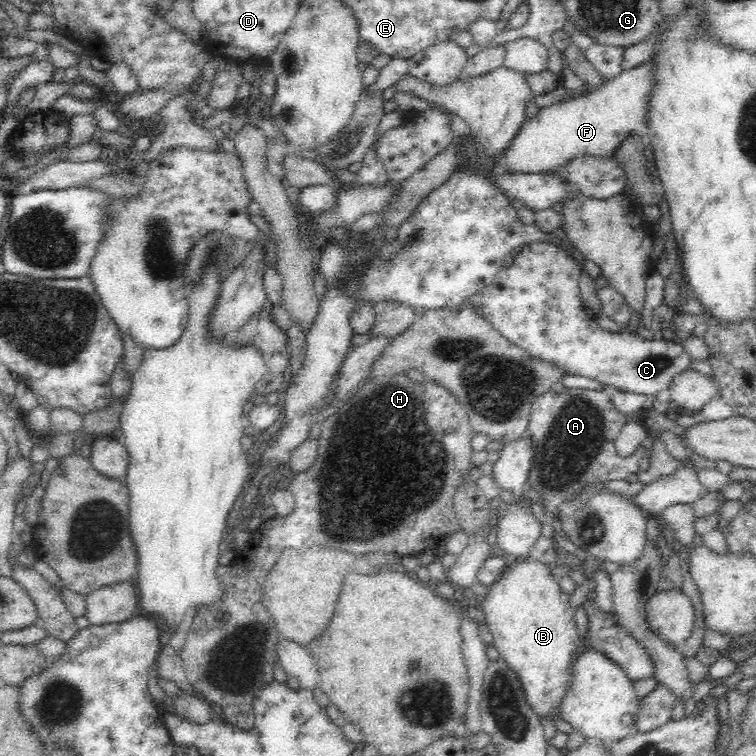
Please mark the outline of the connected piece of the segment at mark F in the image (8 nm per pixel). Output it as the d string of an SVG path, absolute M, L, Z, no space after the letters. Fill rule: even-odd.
M646 61L634 68L622 69L618 76L604 80L586 96L574 96L541 108L536 116L522 123L497 165L504 166L509 174L546 173L558 171L578 156L613 156L614 150L634 133L638 124L646 125L652 86L652 63Z

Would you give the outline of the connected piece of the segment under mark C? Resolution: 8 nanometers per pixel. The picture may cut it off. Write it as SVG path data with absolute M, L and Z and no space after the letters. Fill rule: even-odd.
M537 241L522 246L510 268L502 269L498 280L483 288L480 303L484 309L483 318L490 323L494 331L507 338L512 344L523 348L528 354L546 362L553 362L563 372L574 376L586 376L598 380L602 386L620 392L635 392L646 396L656 396L653 408L664 412L662 404L674 376L692 368L691 356L680 343L674 341L647 340L634 333L623 331L610 333L602 329L589 314L585 312L579 289L581 267L574 261L567 250L552 243Z

